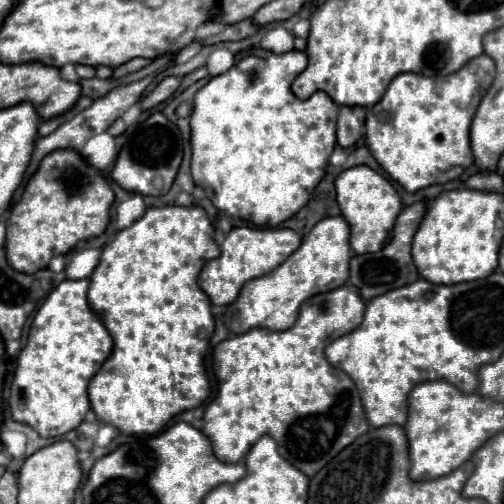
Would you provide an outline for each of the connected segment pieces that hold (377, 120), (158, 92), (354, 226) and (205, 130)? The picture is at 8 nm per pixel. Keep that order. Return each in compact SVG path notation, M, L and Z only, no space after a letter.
M480 55L468 61L460 71L446 77L426 77L418 73L400 73L388 85L384 97L366 115L366 143L380 163L380 167L400 183L408 193L416 193L424 187L458 179L466 167L472 165L470 151L470 123L484 91L494 81L494 61L488 55Z
M166 77L164 81L160 81L156 85L156 89L152 93L148 93L142 101L140 101L140 109L146 111L146 109L152 109L156 105L160 105L162 101L166 101L168 97L172 97L172 93L178 89L180 85L180 79L178 77Z
M366 165L350 167L336 177L336 201L340 205L342 217L350 225L350 247L356 255L376 253L388 241L394 227L394 219L402 209L402 201L392 187L392 183Z
M302 51L284 55L270 53L264 57L244 57L230 71L212 77L196 95L190 115L192 127L192 177L202 187L216 209L230 217L252 221L258 227L278 227L298 213L310 199L324 167L337 144L338 106L326 93L314 93L310 99L296 99L290 85L308 65Z

